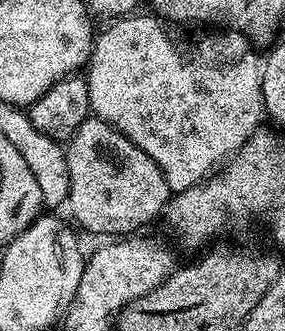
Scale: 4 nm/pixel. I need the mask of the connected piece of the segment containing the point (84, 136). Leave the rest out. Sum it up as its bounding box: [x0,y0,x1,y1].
[65,117,172,235]

